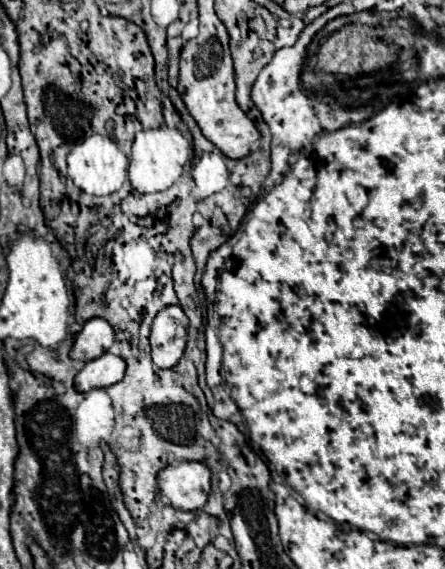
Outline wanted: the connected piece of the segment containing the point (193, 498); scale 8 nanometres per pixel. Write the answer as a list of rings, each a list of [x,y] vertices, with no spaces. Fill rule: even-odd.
[[[179,462],[159,470],[161,498],[179,510],[199,510],[211,492],[211,472],[203,462]]]

